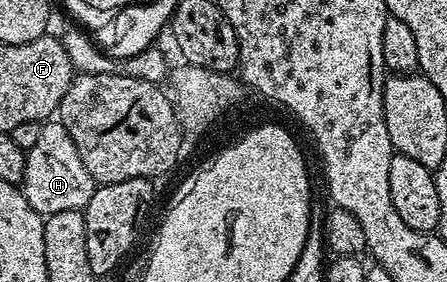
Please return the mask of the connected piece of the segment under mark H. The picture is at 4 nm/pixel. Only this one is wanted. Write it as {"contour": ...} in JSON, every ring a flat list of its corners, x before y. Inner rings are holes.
{"contour":[[43,123,38,140,31,148,25,149,25,153,26,165,20,187,32,210,36,210,44,218,60,214,60,210,85,210,94,193,96,182,88,174,84,162,80,162,76,142,72,142,72,134,68,134,62,123]]}

